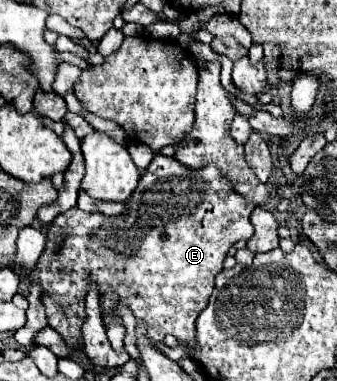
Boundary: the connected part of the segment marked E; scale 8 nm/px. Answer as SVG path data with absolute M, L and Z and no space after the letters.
M155 155L149 163L133 197L129 197L125 205L127 213L117 217L85 213L73 207L51 223L47 247L35 271L29 275L31 281L41 283L47 291L43 301L49 327L53 327L69 347L77 349L81 323L85 321L83 305L87 283L97 281L99 293L105 293L107 287L115 287L119 303L127 305L137 319L147 323L153 341L163 341L163 337L171 333L179 341L195 345L195 319L209 303L215 275L223 269L229 247L235 241L248 241L253 237L253 225L249 223L253 205L233 193L229 181L221 181L213 165L193 173L177 165L173 157L161 155Z

